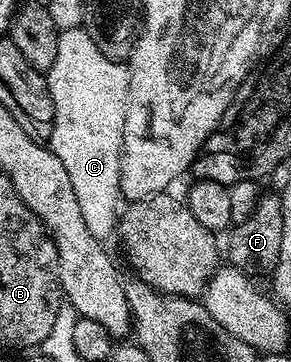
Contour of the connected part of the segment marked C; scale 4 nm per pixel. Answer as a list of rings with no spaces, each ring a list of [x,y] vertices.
[[[75,28],[73,30],[60,31],[57,41],[56,60],[50,66],[47,76],[47,84],[50,89],[50,97],[53,99],[54,105],[54,125],[51,130],[51,136],[47,140],[47,145],[55,156],[59,157],[65,171],[69,174],[69,181],[73,186],[73,193],[76,194],[77,205],[81,208],[81,217],[84,218],[85,225],[89,228],[89,233],[93,237],[97,237],[101,241],[107,240],[106,238],[114,234],[118,226],[119,209],[116,209],[118,203],[121,203],[120,185],[120,157],[123,154],[123,137],[124,137],[124,117],[127,112],[127,99],[128,99],[128,66],[121,61],[113,60],[105,57],[97,45],[94,44],[93,39],[89,37],[86,30],[83,28]]]

